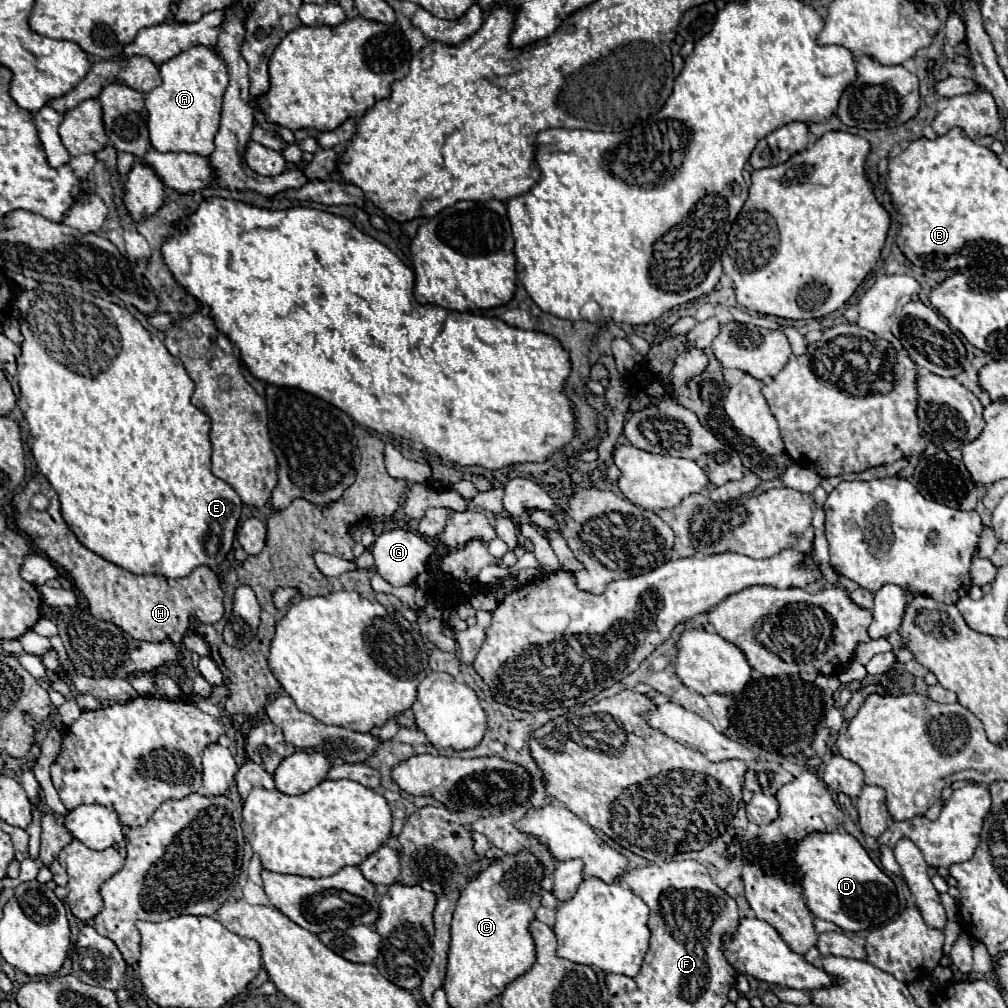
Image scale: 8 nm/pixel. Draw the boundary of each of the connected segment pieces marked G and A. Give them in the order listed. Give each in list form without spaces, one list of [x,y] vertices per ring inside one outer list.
[[[401,528],[383,532],[371,548],[377,572],[391,586],[411,584],[423,574],[431,552],[433,546],[423,536]]]
[[[193,46],[171,60],[161,64],[161,84],[145,94],[145,106],[149,112],[149,140],[159,152],[195,152],[201,156],[211,156],[215,150],[213,138],[219,130],[221,118],[221,96],[227,88],[229,74],[225,60],[211,46]]]

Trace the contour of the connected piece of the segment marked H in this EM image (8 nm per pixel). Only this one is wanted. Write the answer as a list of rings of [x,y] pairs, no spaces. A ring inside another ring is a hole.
[[[35,474],[27,482],[27,486],[19,494],[15,494],[11,506],[15,508],[15,514],[17,514],[17,520],[15,520],[17,528],[29,534],[33,542],[49,556],[49,560],[73,580],[75,588],[87,598],[89,612],[97,620],[113,622],[115,626],[119,626],[121,630],[125,630],[137,640],[163,642],[165,638],[171,638],[175,644],[181,644],[191,616],[195,616],[203,624],[211,624],[221,616],[221,604],[223,604],[225,592],[221,590],[217,574],[207,566],[195,568],[187,578],[161,580],[161,576],[153,576],[153,574],[139,576],[139,574],[127,572],[125,568],[119,568],[117,564],[87,550],[75,538],[69,526],[63,522],[57,494],[43,474]],[[37,492],[45,494],[51,502],[49,508],[43,512],[31,508],[31,496]]]

